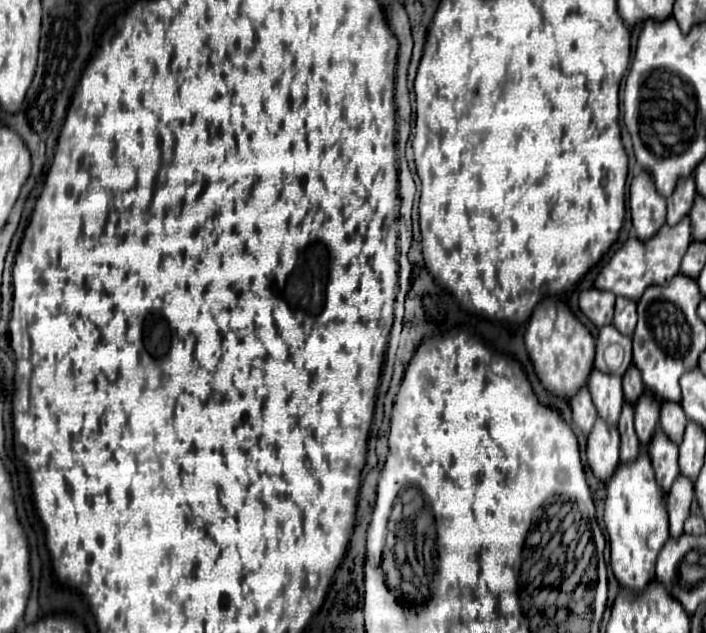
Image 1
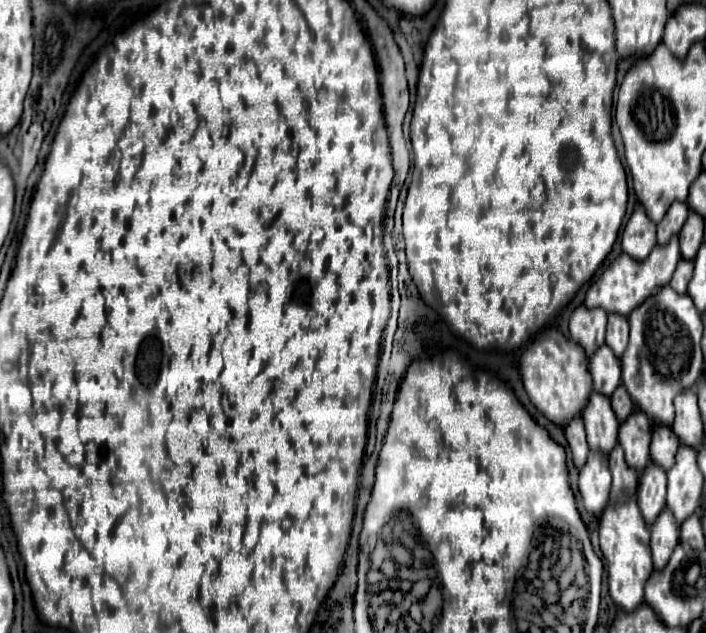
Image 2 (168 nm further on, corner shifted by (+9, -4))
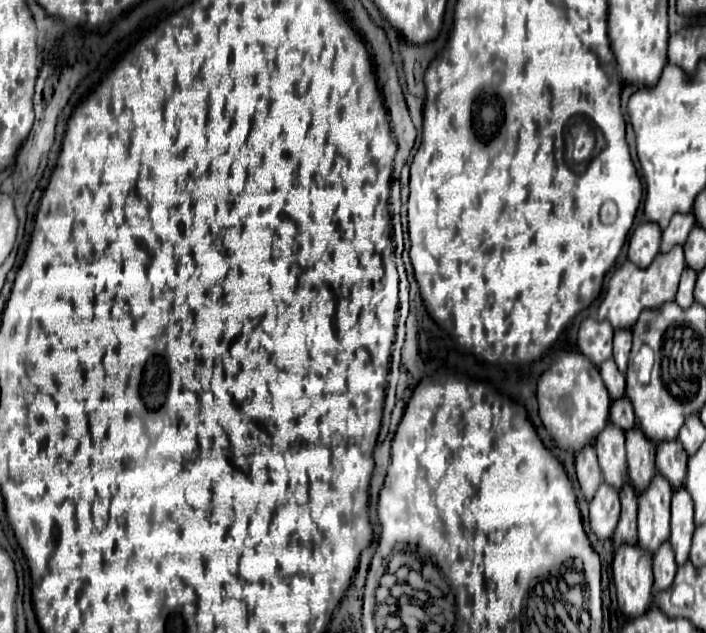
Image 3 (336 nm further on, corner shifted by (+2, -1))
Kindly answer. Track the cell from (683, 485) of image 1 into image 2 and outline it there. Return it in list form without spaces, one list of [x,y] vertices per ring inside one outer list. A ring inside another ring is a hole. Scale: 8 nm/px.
[[[663,509],[663,513],[651,527],[651,553],[653,553],[653,567],[657,571],[661,571],[667,565],[677,543],[679,543],[679,531],[675,527],[675,519],[669,509]]]

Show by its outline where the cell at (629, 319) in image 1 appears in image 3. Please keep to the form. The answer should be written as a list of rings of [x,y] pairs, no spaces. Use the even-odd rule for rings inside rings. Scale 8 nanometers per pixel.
[[[628,328],[616,330],[614,332],[614,360],[616,360],[620,372],[626,372],[630,346],[632,346],[632,330],[628,330]]]

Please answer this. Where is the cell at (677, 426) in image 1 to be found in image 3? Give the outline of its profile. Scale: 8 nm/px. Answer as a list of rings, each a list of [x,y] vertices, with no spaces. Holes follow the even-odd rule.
[[[664,440],[664,444],[658,444],[656,468],[664,478],[668,478],[672,488],[678,488],[684,484],[686,462],[688,462],[688,454],[684,452],[678,440]]]

